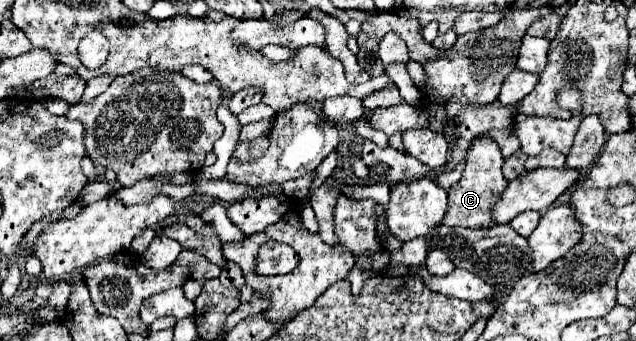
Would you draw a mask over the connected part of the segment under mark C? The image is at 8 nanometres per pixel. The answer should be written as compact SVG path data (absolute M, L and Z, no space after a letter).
M479 136L473 140L469 152L467 152L467 166L463 170L461 180L449 188L449 206L443 218L443 224L447 226L465 226L465 228L487 228L493 226L491 222L491 208L503 194L503 188L507 188L507 178L501 172L503 156L499 146L487 138Z

